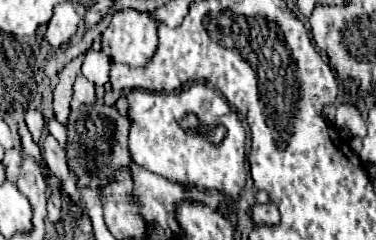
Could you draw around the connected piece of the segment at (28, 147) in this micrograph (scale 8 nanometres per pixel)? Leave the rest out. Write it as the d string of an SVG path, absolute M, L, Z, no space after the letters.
M19 121L17 125L19 125L19 135L21 135L21 141L23 141L23 153L25 153L25 155L29 155L29 157L35 157L35 159L39 161L41 169L43 169L43 171L49 171L49 169L43 165L41 149L39 149L39 145L33 141L33 137L31 137L31 133L29 133L29 129L27 129L27 125L25 125L25 121Z

